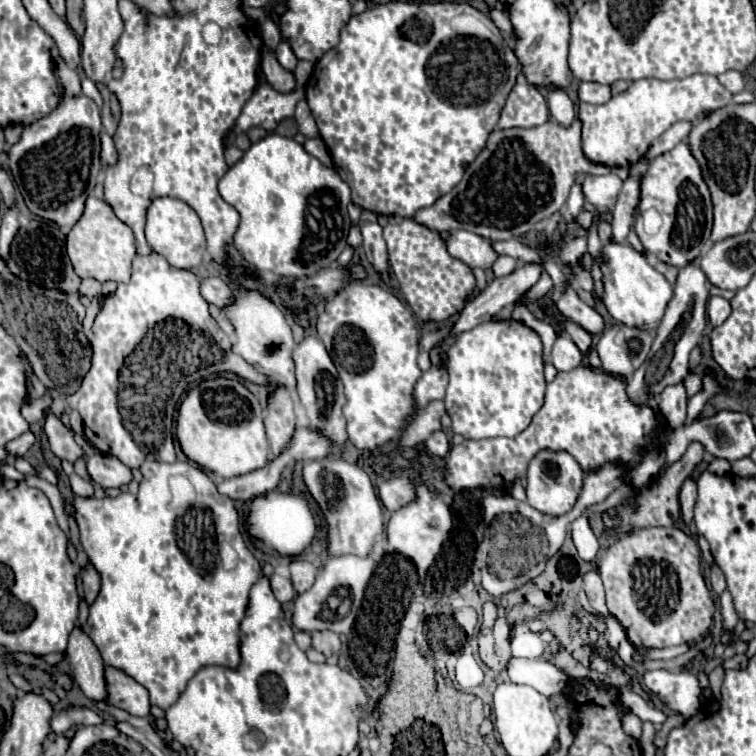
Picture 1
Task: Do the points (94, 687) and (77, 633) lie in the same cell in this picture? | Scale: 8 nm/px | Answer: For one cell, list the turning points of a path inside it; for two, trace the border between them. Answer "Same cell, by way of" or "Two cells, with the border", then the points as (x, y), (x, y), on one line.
Same cell, by way of (95, 668)

